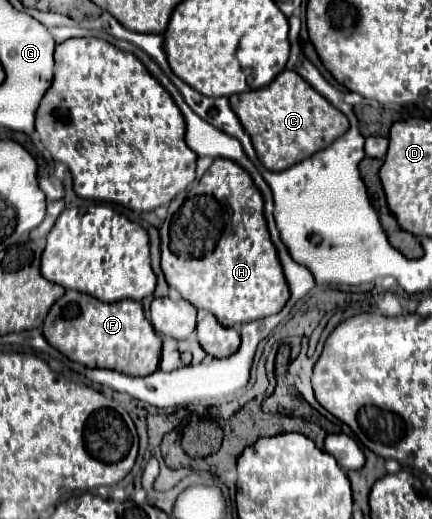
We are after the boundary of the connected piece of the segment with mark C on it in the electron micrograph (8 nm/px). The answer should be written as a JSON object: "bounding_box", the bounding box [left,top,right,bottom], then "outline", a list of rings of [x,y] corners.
{"bounding_box":[229,70,349,170],"outline":[[[283,70],[269,86],[235,94],[229,102],[245,132],[251,136],[259,160],[269,170],[285,170],[313,156],[321,148],[327,148],[349,130],[347,116],[333,108],[327,98],[323,98],[293,70]]]}

